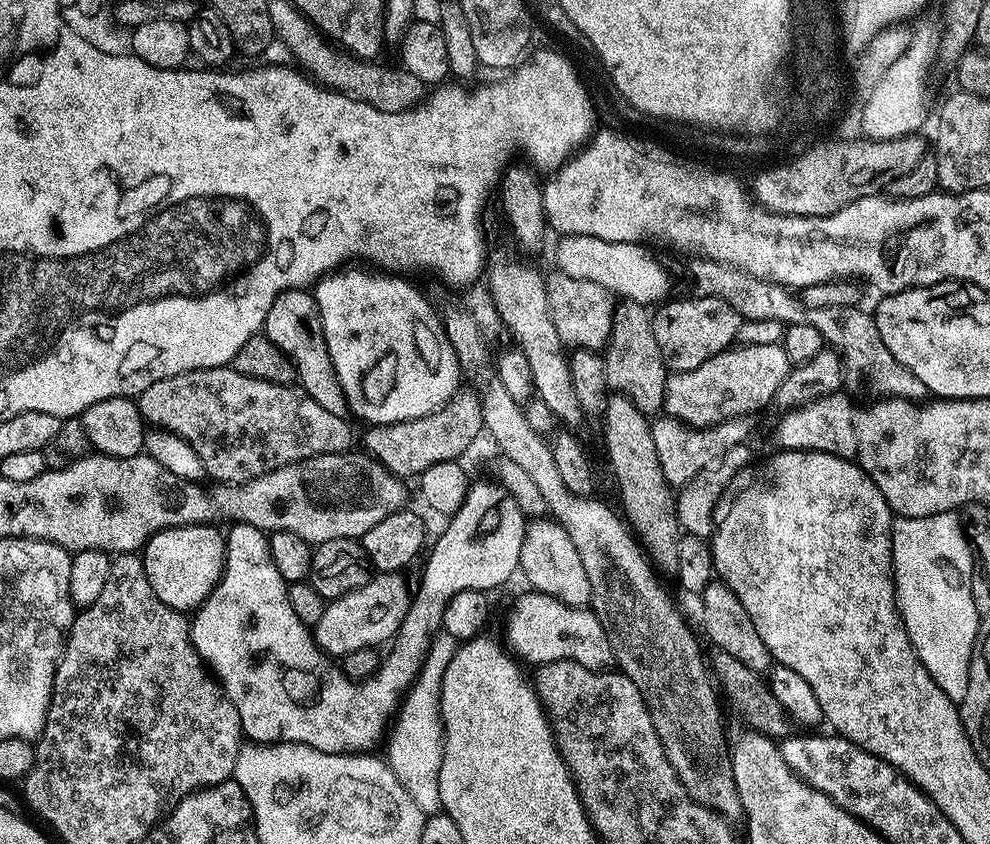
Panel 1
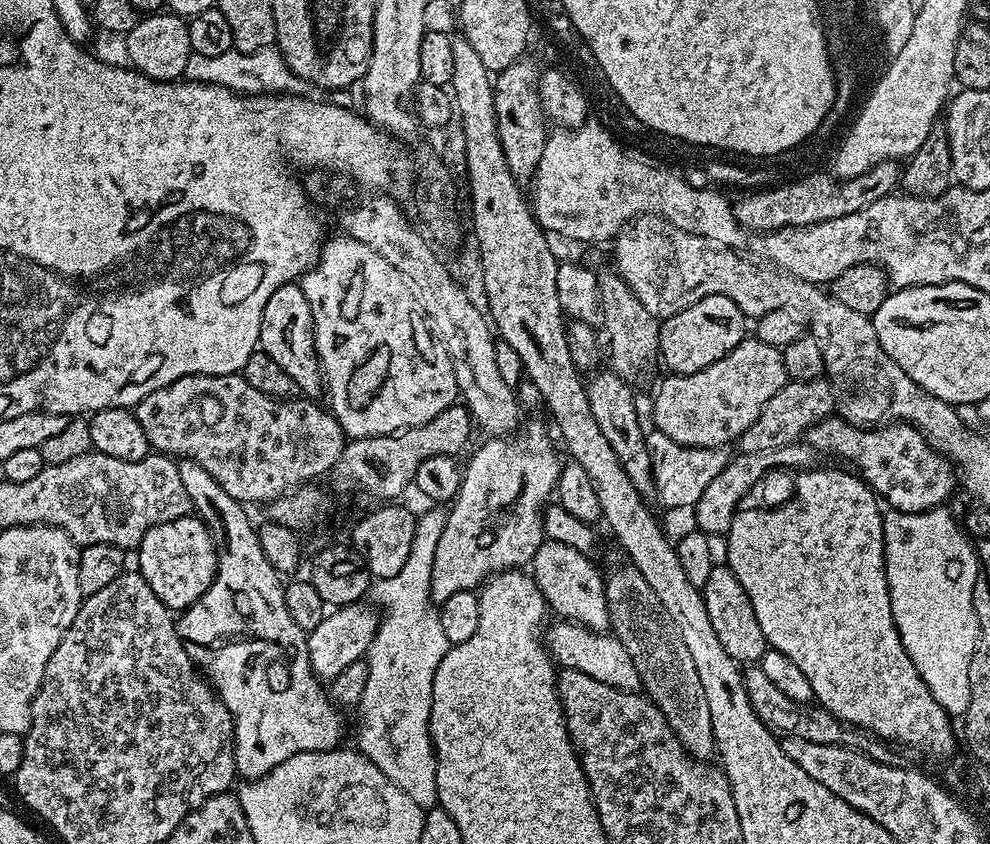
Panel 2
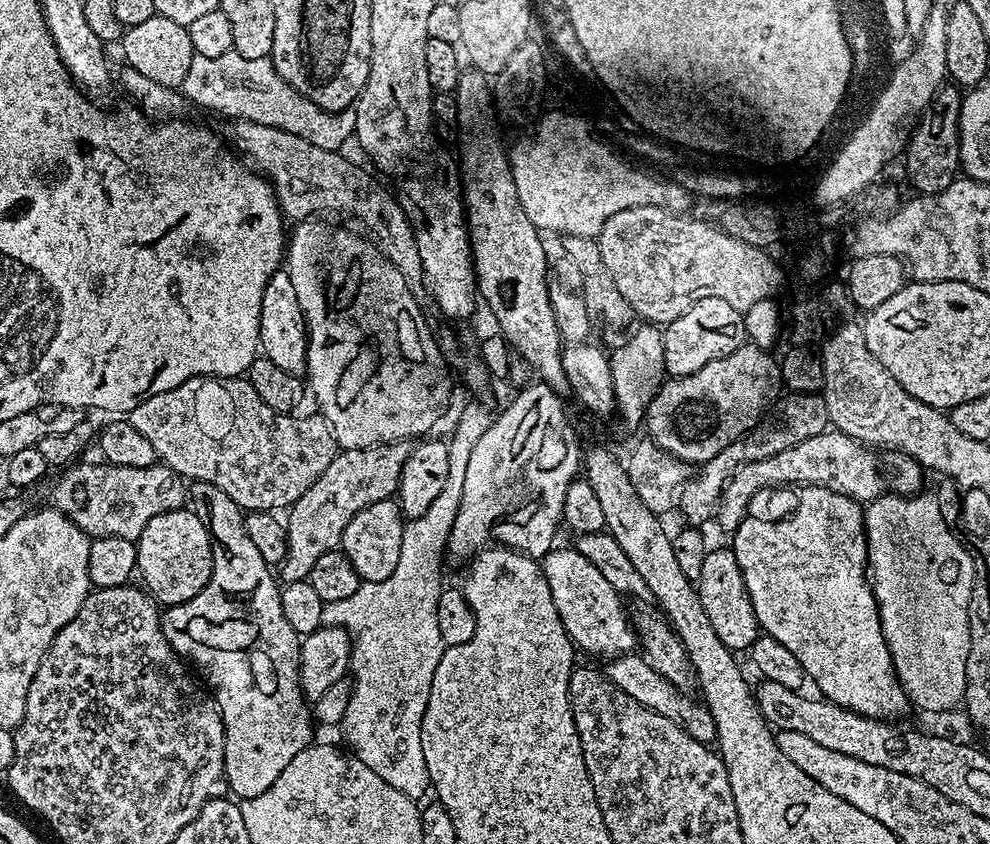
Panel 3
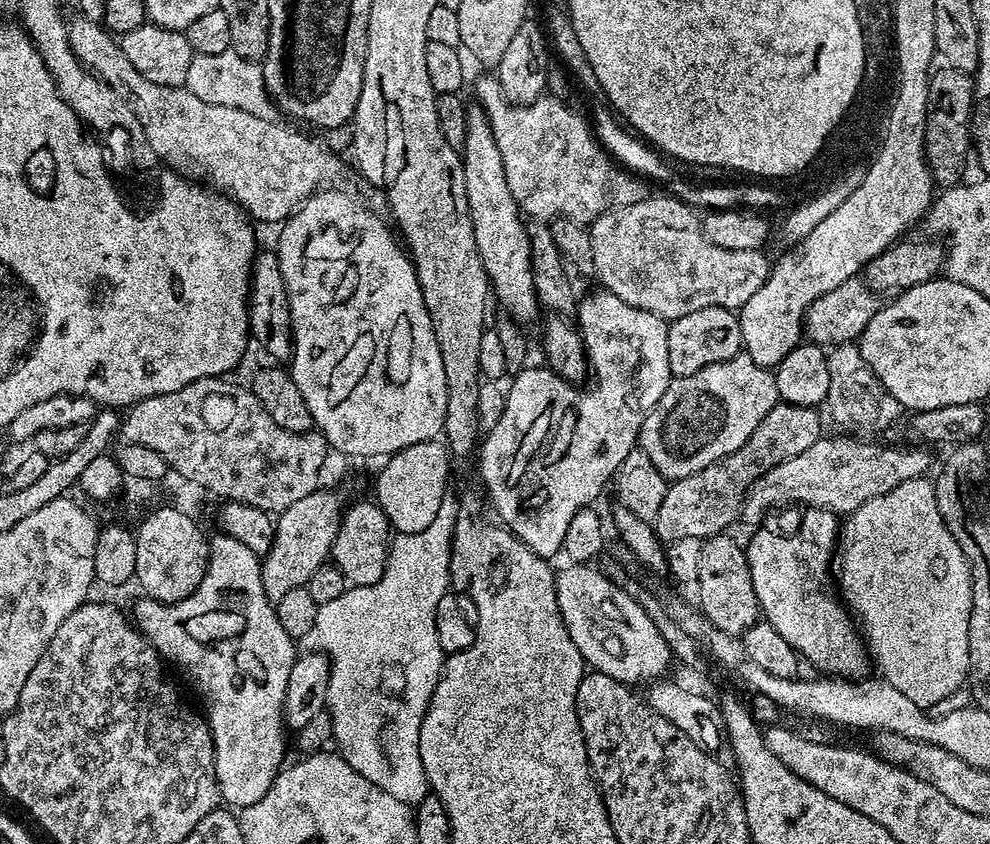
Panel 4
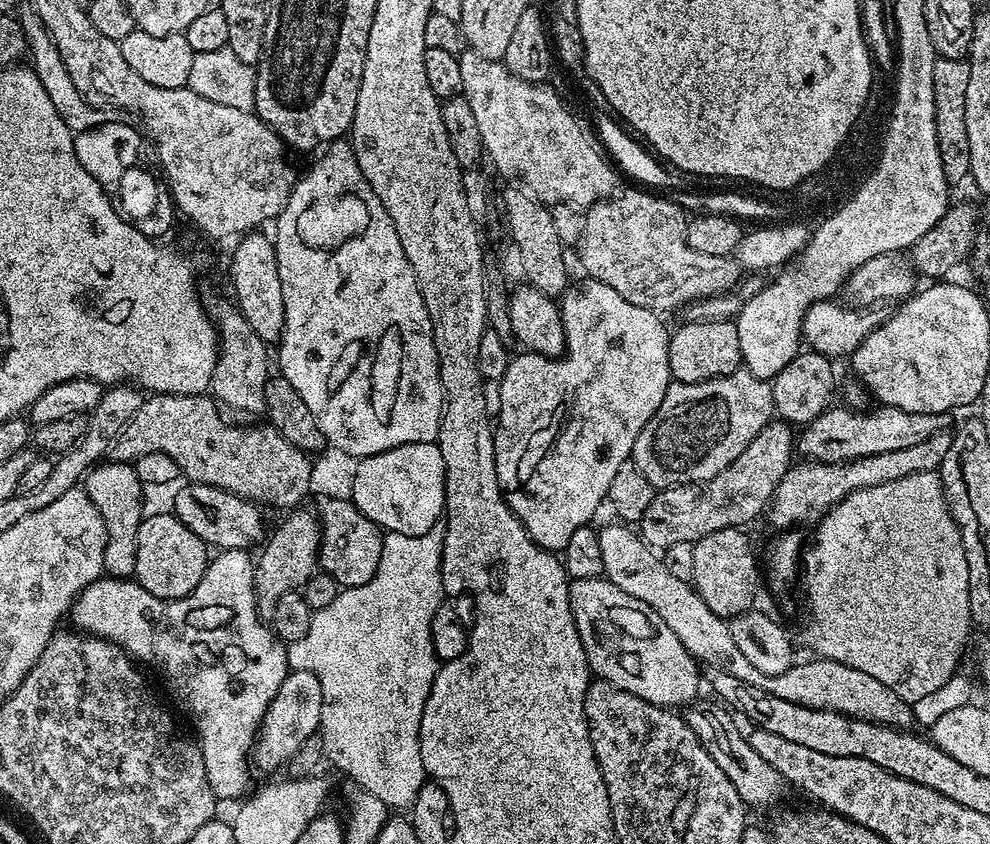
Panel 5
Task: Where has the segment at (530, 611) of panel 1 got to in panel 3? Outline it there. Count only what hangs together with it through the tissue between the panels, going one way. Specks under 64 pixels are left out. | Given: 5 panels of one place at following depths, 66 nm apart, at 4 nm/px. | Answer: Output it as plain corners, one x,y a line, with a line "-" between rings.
643,655
617,656
609,659
607,664
608,680
614,682
614,686
618,686
618,690
626,690
626,694
630,694
630,698
634,698
634,702
642,702
642,706
662,714
662,718
670,718
670,722
674,722
679,728
686,730
686,734
690,734
690,738
694,738
698,742
711,745
715,741
716,727
708,707
699,699
691,700
687,691
675,688
673,684
666,682
666,678
662,678
647,664

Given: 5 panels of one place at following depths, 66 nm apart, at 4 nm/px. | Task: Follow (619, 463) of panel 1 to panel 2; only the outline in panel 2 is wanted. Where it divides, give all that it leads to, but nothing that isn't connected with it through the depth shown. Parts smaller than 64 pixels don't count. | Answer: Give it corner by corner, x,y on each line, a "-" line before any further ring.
611,370
600,371
593,371
586,380
588,401
590,410
594,413
594,422
598,422
598,430
602,430
602,438
606,438
614,454
618,454
618,462
622,462
622,470
626,470
630,482
640,491
641,496
651,497
654,489
646,428
640,425
640,416
636,413
636,400
632,397
632,388
623,375

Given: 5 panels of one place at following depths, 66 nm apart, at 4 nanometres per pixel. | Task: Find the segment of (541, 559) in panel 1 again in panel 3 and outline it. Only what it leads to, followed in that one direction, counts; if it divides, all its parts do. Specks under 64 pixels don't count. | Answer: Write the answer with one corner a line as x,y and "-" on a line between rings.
553,547
551,552
547,552
542,558
542,567
546,586
550,586
550,598
554,598
554,606
562,618
562,626
566,634
570,637
573,645
584,652
589,652
592,656
604,656
603,658
615,658
617,656
629,655
637,647
635,631
632,627
632,621
629,613
624,613
625,602
620,593
616,592
613,586
610,586
602,573
594,566
594,563
583,557
575,547
560,548

